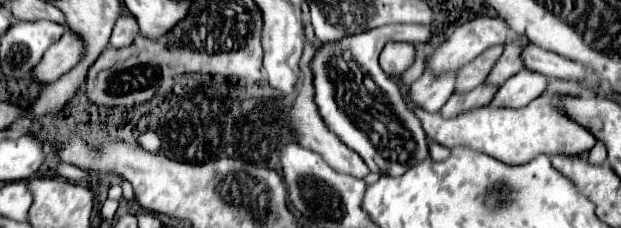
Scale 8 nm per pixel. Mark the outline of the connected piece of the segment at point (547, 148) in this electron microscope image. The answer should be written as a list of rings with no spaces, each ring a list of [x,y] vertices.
[[[541,95],[521,109],[479,107],[475,111],[457,115],[455,119],[443,119],[439,113],[419,111],[419,107],[415,107],[413,111],[429,139],[439,145],[445,145],[449,149],[469,147],[507,165],[525,165],[537,155],[581,157],[595,147],[595,137],[585,127],[561,115],[561,111],[555,109],[555,103],[557,99],[553,99],[553,95]]]

